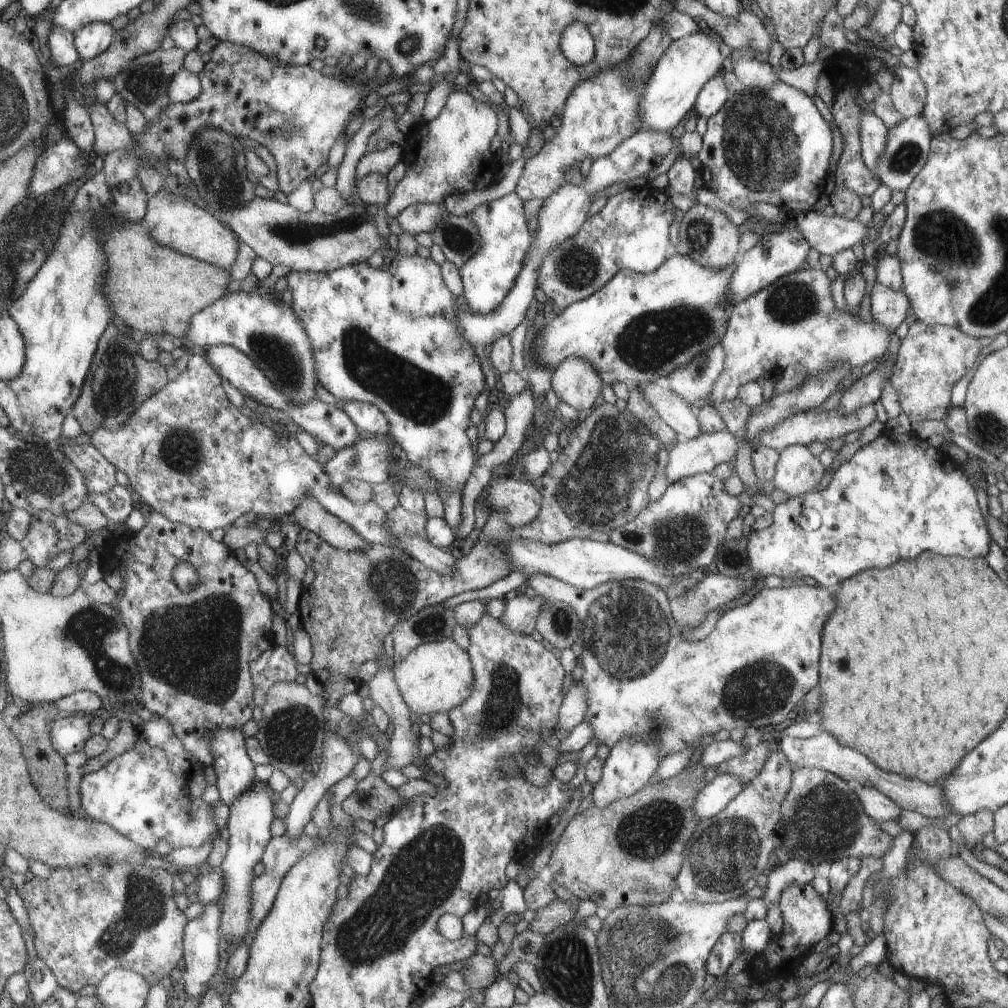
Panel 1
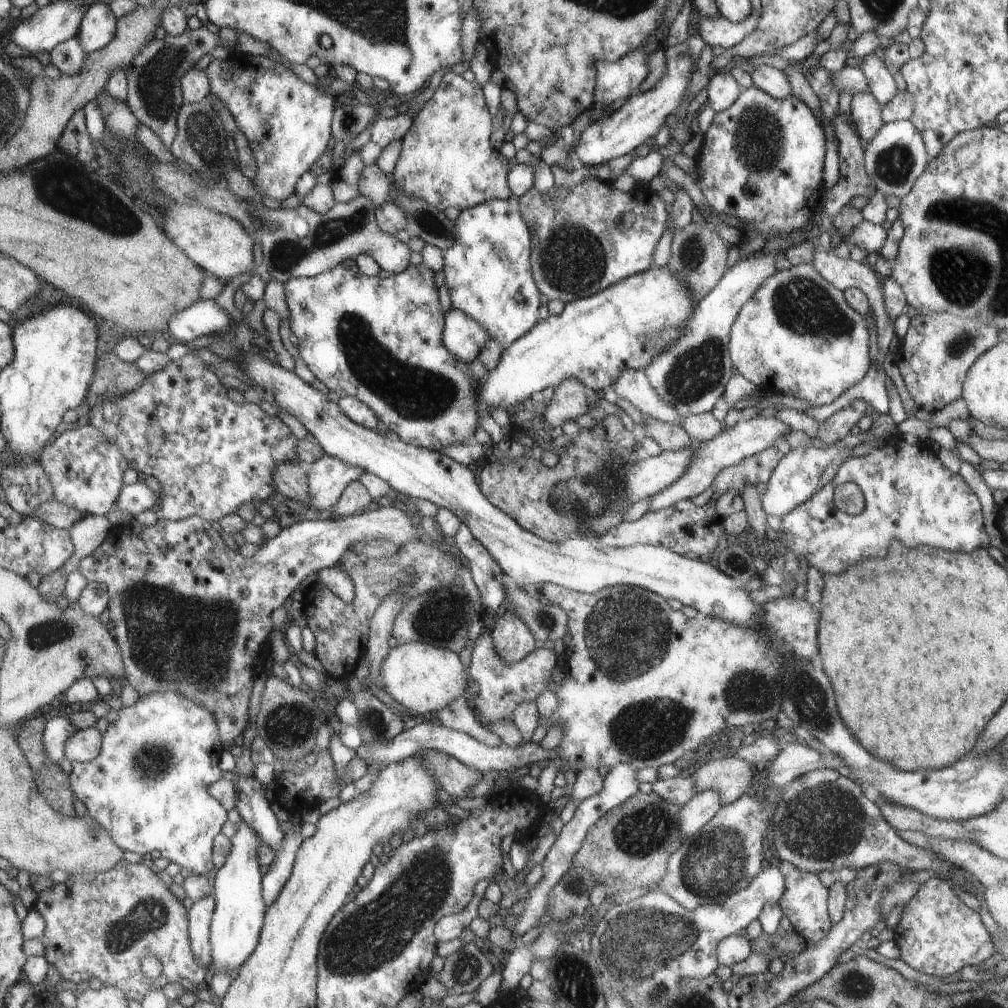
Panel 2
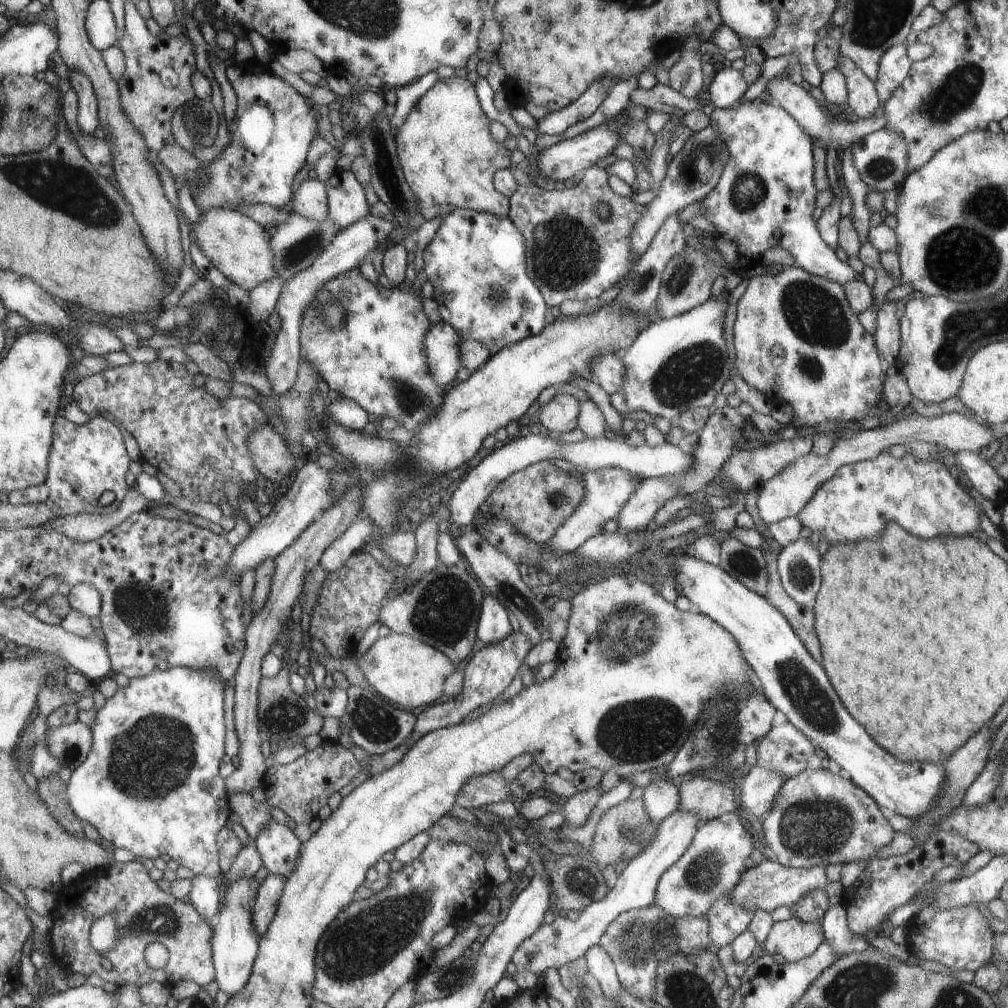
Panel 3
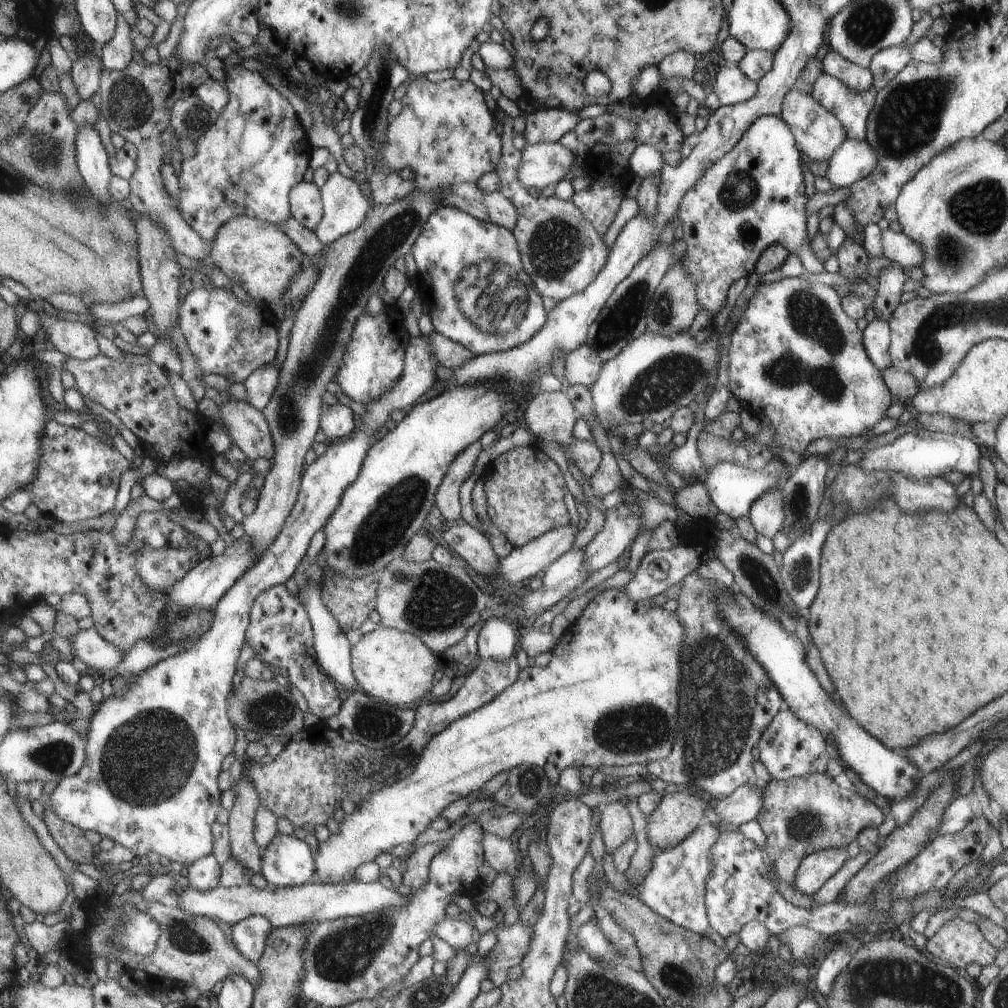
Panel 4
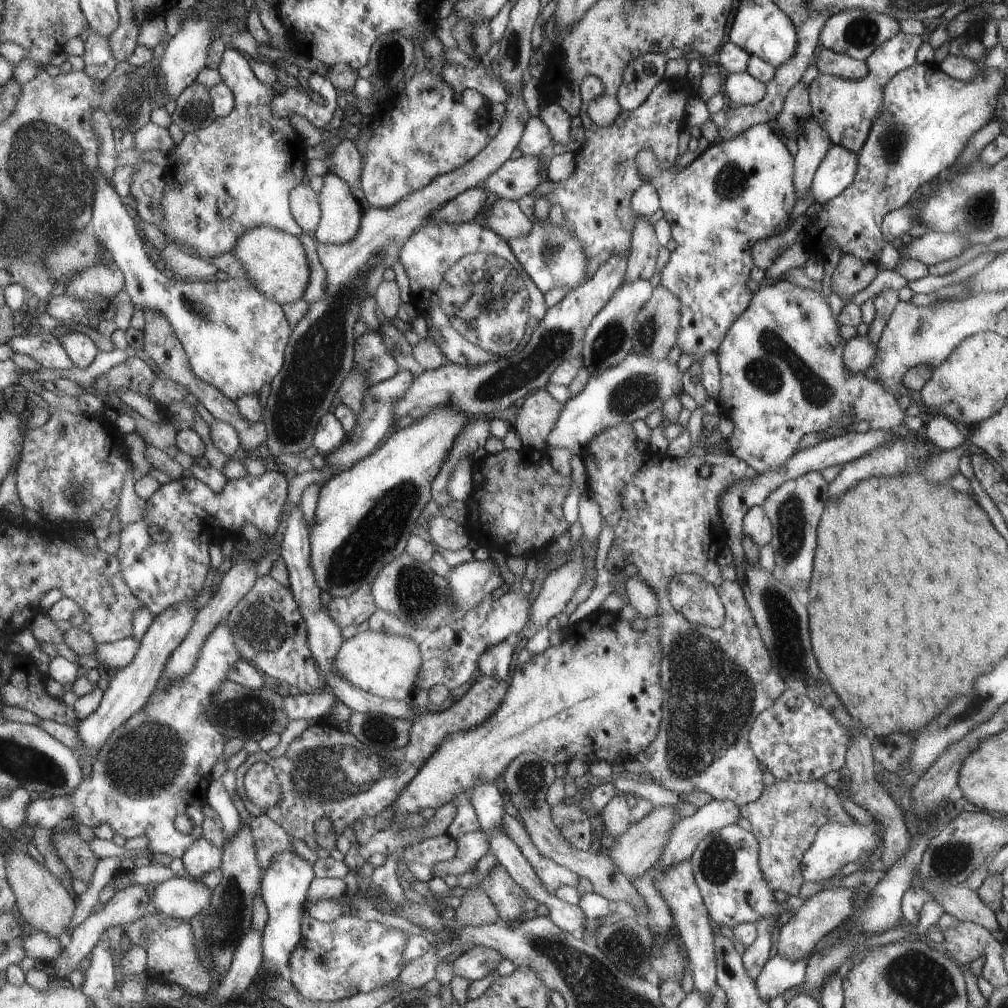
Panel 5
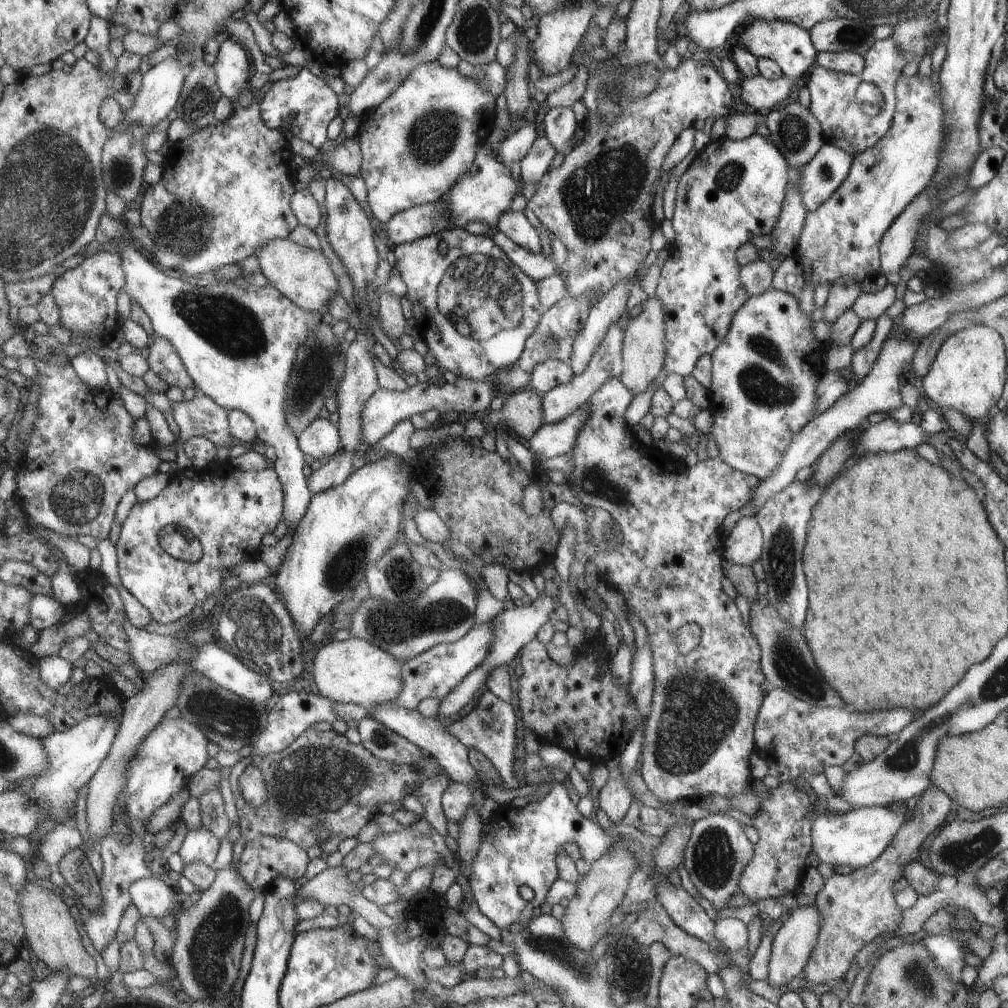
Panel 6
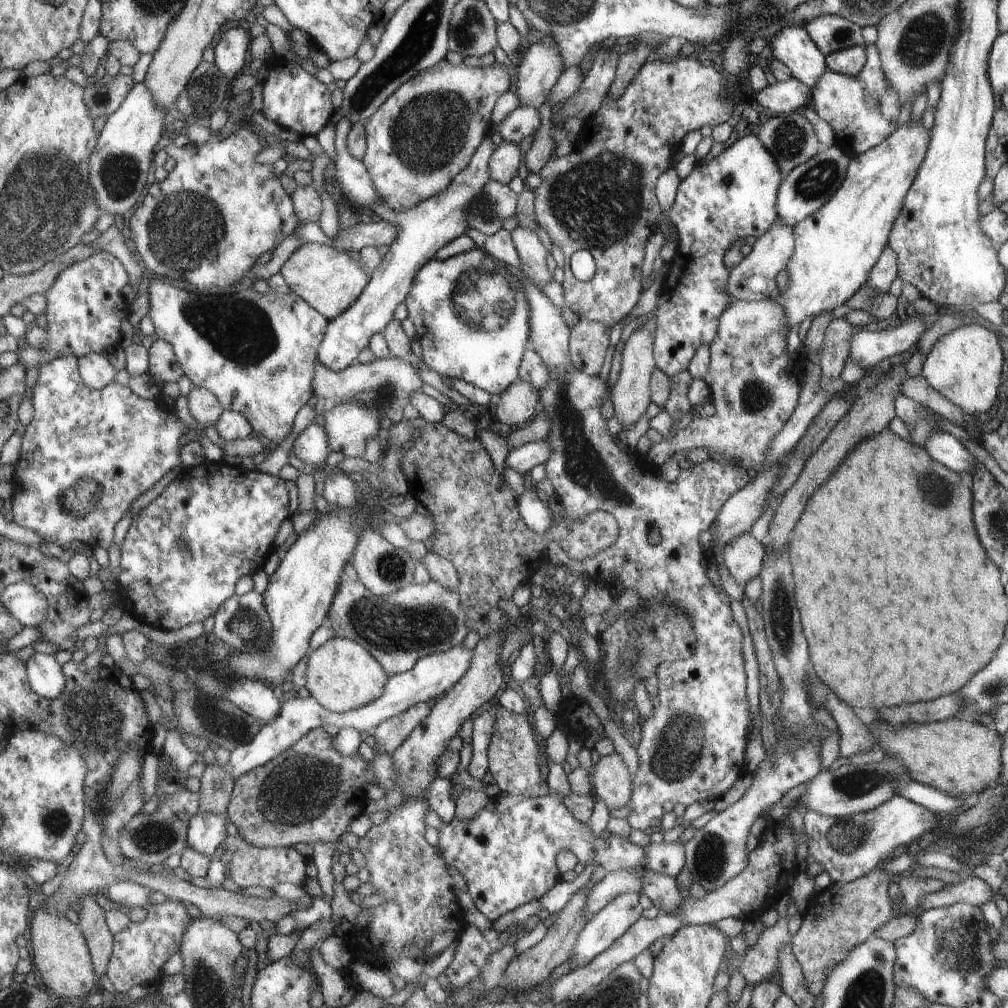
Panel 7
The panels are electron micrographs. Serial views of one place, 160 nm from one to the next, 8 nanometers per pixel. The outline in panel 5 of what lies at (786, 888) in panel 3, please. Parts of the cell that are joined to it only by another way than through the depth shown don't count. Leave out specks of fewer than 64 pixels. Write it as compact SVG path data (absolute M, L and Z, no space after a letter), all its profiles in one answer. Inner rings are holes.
M856 820L849 822L829 822L821 826L816 834L812 847L804 854L801 860L801 875L805 881L825 881L838 874L842 866L859 859L863 855L869 856L877 848L880 838L877 832L879 824L871 820L869 824L860 824Z

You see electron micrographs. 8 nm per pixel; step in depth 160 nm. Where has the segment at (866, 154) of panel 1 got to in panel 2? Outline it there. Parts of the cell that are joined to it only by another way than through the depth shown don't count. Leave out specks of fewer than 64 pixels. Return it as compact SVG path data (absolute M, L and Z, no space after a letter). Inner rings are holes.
M870 91L857 92L851 96L850 111L851 121L856 123L858 136L864 146L884 126L884 120L880 116L880 103Z

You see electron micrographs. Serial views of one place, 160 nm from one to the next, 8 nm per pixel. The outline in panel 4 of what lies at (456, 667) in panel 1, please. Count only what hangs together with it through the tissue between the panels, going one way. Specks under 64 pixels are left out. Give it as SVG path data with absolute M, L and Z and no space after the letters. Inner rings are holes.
M380 626L350 646L349 662L358 690L397 707L407 707L430 692L433 672L438 668L437 656L416 635Z

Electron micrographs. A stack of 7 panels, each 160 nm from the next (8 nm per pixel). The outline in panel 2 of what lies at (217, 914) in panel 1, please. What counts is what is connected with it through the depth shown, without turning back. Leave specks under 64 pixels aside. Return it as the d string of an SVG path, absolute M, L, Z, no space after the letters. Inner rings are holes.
M209 894L207 898L194 902L189 909L189 936L192 939L193 952L197 956L197 962L201 966L209 966L213 963L210 932L216 904L216 896Z

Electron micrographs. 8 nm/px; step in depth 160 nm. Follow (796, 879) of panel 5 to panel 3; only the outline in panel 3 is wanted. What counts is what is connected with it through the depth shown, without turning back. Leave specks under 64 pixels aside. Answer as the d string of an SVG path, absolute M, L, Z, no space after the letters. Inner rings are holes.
M803 770L796 776L786 779L777 790L767 816L761 819L760 841L771 849L775 861L782 866L811 868L858 862L863 858L873 859L877 850L884 849L895 837L891 824L883 818L875 800L860 787L829 770Z

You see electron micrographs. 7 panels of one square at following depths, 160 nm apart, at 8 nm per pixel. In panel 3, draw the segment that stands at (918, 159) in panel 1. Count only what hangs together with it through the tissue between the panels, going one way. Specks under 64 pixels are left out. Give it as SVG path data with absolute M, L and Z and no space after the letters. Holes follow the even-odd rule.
M885 128L871 132L851 144L850 155L853 168L859 172L863 184L867 184L871 190L897 191L903 184L908 165L908 147L905 146L905 140L901 138L901 134Z

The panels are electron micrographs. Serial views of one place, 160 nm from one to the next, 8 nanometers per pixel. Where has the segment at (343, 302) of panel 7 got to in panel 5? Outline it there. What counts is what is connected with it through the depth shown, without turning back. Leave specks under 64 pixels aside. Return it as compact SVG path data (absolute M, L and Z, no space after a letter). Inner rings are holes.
M259 226L243 234L230 254L243 262L250 282L255 282L269 300L286 304L304 298L312 277L312 264L307 246L300 238L271 226Z

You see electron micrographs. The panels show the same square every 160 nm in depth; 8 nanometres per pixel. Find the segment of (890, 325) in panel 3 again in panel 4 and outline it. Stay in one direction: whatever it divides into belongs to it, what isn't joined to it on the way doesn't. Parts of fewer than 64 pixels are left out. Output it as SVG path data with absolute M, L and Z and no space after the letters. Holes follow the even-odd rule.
M873 319L863 328L861 334L864 350L868 358L872 360L873 366L879 371L889 367L891 358L886 353L886 349L887 344L891 341L891 328L888 327L888 322Z

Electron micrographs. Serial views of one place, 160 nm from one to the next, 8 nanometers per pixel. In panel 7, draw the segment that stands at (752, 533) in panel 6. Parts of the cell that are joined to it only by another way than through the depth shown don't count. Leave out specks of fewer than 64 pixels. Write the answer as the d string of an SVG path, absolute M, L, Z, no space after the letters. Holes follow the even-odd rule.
M749 532L741 533L724 544L723 566L735 582L743 586L750 578L758 576L762 567L765 546Z

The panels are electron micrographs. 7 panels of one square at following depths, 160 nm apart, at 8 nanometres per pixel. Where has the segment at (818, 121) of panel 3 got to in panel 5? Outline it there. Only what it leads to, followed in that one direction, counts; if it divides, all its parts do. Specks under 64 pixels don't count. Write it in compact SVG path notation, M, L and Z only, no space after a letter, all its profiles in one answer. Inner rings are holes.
M815 120L805 122L805 132L801 134L801 138L795 144L793 183L796 188L796 201L805 197L812 184L815 170L831 146L827 132L823 132L823 128Z

